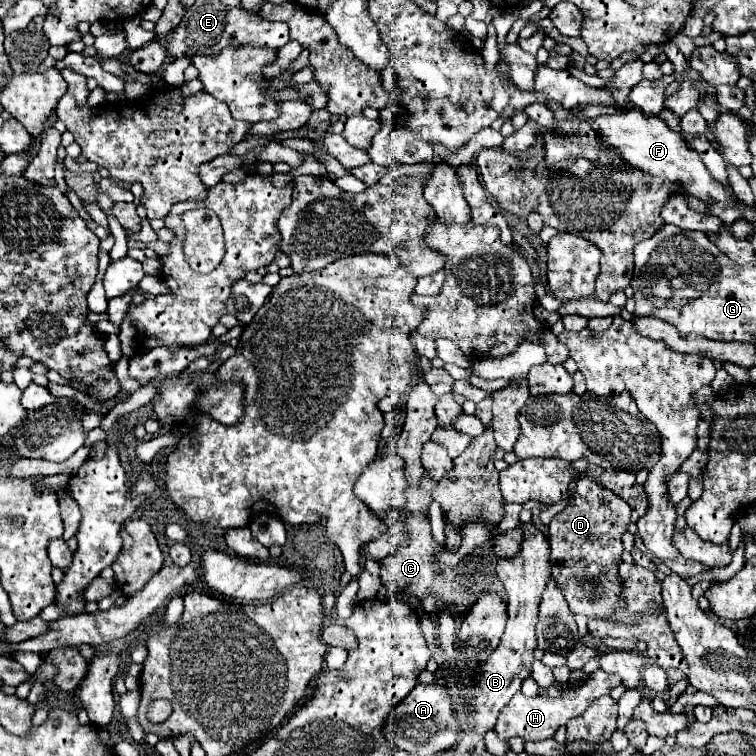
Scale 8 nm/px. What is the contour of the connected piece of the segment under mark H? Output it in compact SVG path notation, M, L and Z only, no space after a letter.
M596 670L594 674L590 674L588 678L584 678L580 684L576 686L568 686L560 696L556 698L544 698L544 696L534 696L534 698L526 698L524 694L516 694L508 708L504 708L504 712L500 714L500 720L496 722L496 734L500 740L510 740L512 736L520 736L526 742L538 742L538 740L546 740L552 738L556 734L556 730L560 726L564 726L568 720L580 716L596 698L610 694L610 690L614 686L620 686L622 680L616 674L608 674L604 670Z

